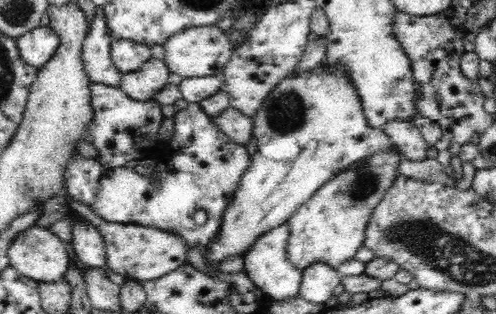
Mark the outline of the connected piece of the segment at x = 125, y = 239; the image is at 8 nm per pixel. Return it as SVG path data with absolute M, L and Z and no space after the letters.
M65 189L63 194L68 202L68 207L77 211L81 217L95 225L101 232L106 249L106 269L108 271L119 273L125 280L133 279L142 283L159 279L159 277L163 277L180 265L187 263L186 254L189 249L178 235L161 231L156 227L108 223L95 215L89 206L71 198L67 192L65 193Z

